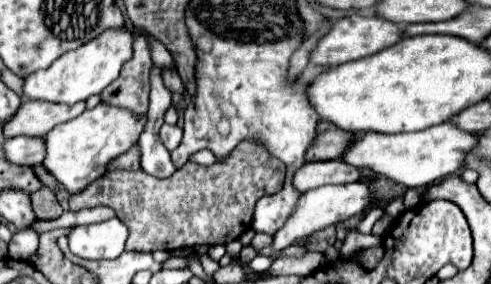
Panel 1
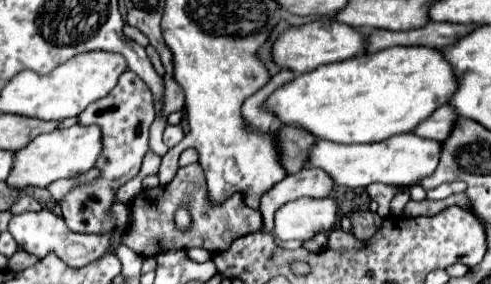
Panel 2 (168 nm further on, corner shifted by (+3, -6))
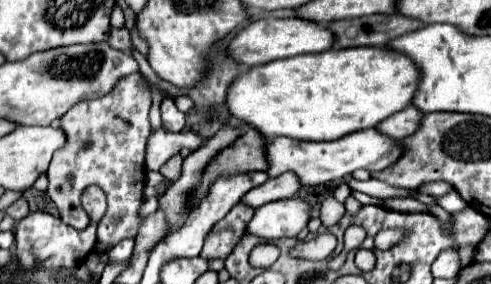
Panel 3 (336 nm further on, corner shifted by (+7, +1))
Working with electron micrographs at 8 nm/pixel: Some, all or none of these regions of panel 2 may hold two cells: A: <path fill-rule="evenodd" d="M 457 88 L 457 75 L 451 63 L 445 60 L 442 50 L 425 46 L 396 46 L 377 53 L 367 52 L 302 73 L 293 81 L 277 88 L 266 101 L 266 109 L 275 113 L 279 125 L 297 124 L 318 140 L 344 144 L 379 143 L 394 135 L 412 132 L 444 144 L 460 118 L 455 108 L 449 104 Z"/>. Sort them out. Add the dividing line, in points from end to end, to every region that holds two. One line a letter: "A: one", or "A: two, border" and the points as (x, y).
A: two, border (448, 104), (439, 106), (412, 132)

